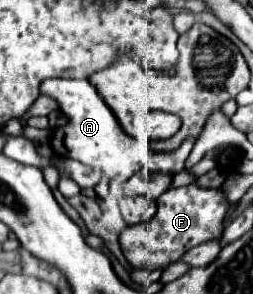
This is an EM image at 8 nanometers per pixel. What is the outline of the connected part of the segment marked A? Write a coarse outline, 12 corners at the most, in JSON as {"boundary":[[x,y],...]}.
{"boundary":[[45,80],[69,116],[53,152],[113,182],[143,168],[177,174],[185,138],[155,152],[127,136],[89,80]]}

